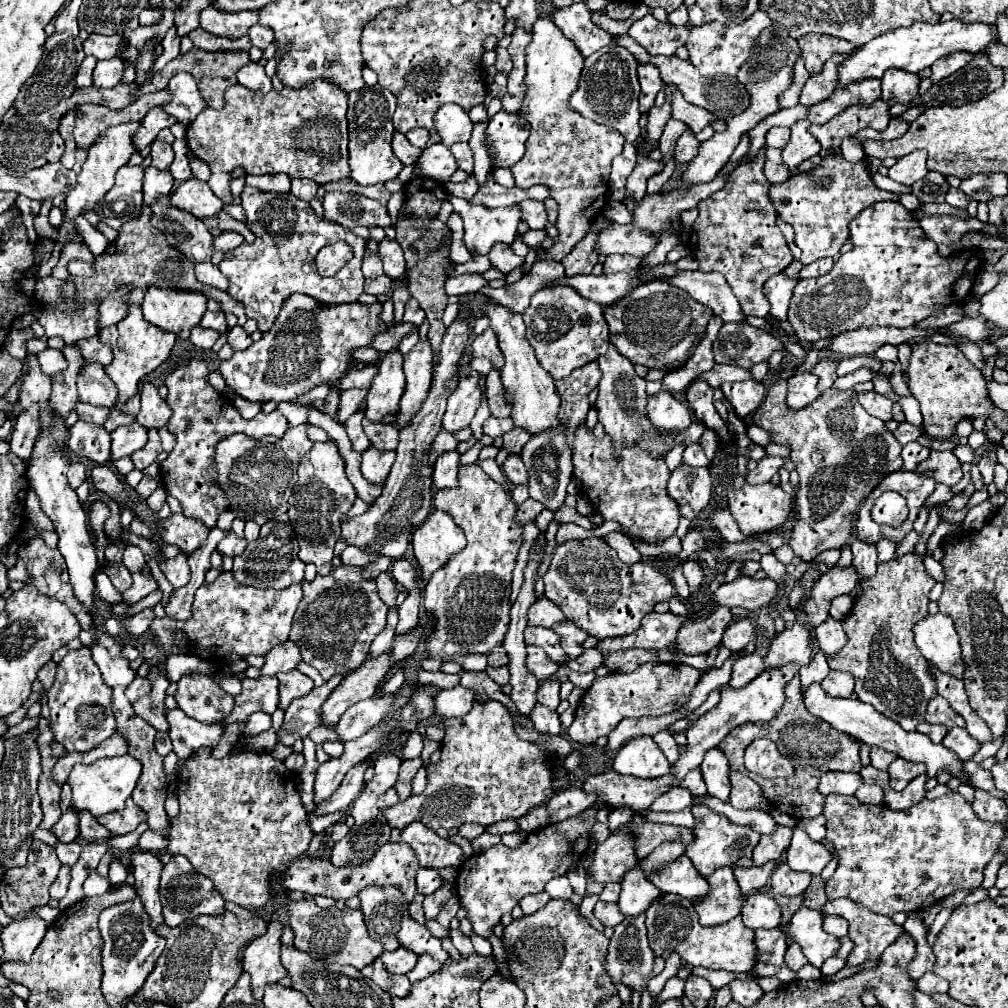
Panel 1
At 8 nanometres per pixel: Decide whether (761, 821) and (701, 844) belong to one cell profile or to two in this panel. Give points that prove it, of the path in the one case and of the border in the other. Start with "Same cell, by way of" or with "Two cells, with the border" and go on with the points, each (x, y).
Two cells, with the border (693, 806), (697, 804), (708, 806), (712, 811), (724, 814), (728, 821), (751, 827), (756, 833), (761, 834)

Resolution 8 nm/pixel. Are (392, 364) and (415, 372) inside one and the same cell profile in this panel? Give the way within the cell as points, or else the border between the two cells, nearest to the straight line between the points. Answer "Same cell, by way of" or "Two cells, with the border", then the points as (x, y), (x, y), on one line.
Two cells, with the border (395, 416), (397, 415), (397, 410), (400, 406), (401, 396), (404, 394), (405, 391), (405, 373), (403, 370), (404, 356)

